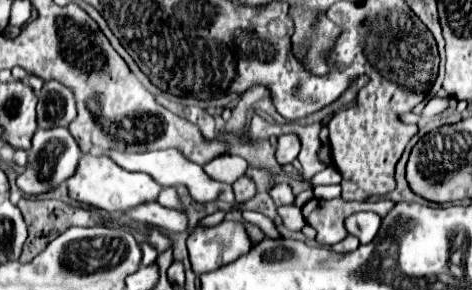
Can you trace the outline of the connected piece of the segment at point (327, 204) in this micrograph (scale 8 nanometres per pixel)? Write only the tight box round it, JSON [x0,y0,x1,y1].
[301,198,395,246]

